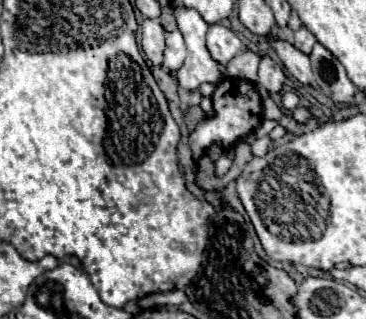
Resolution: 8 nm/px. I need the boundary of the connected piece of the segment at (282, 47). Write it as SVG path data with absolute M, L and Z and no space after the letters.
M268 39L268 43L272 45L272 49L276 51L276 55L280 57L280 61L284 63L284 67L304 85L312 85L316 87L314 83L314 75L312 75L312 69L310 69L310 59L306 53L298 51L294 45L282 41L282 39Z

